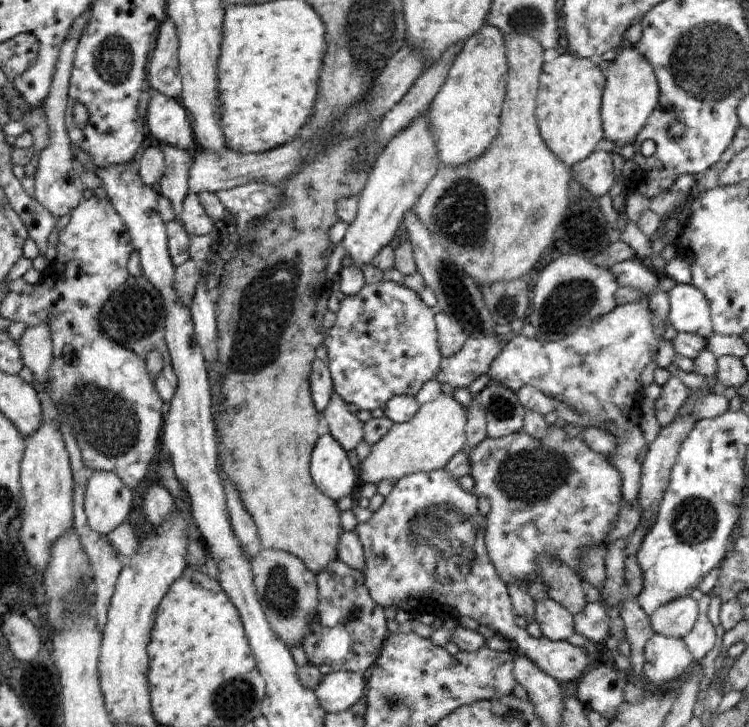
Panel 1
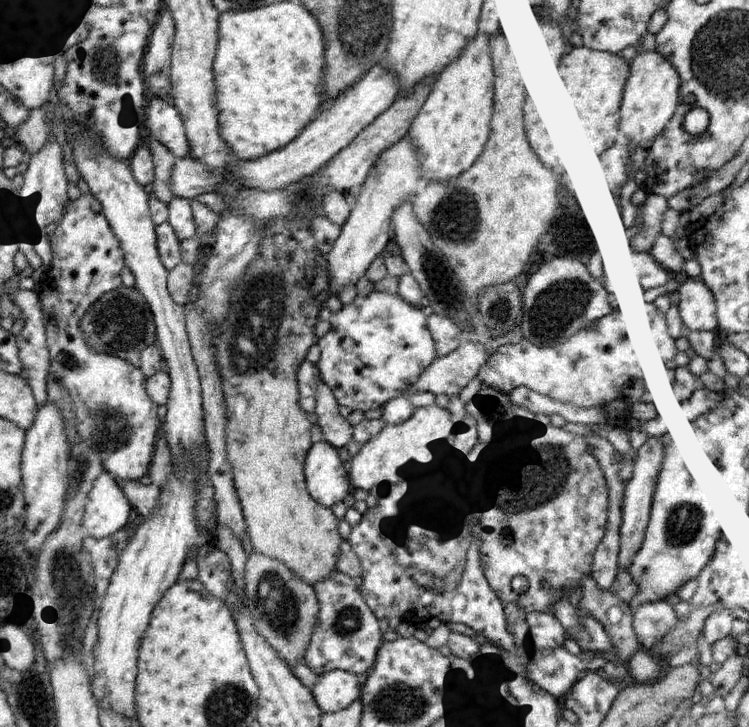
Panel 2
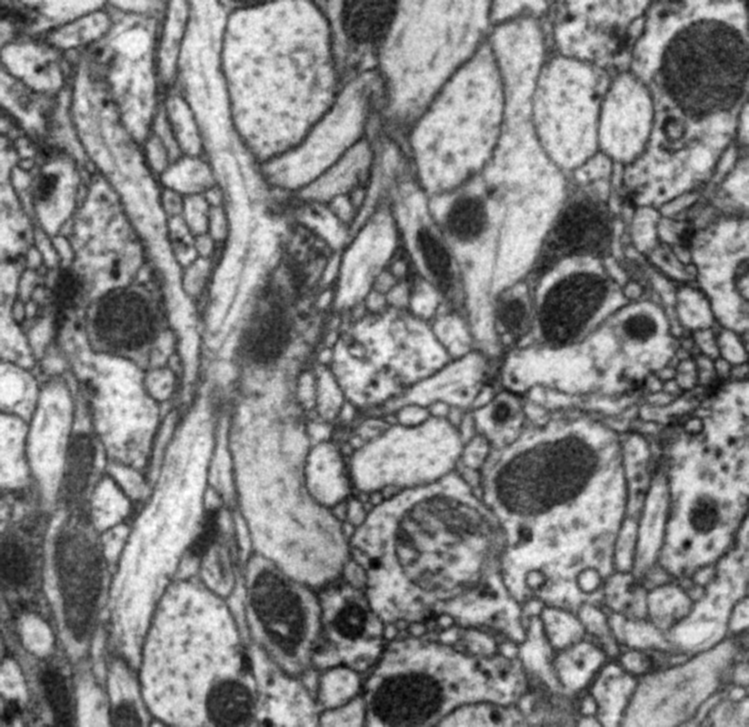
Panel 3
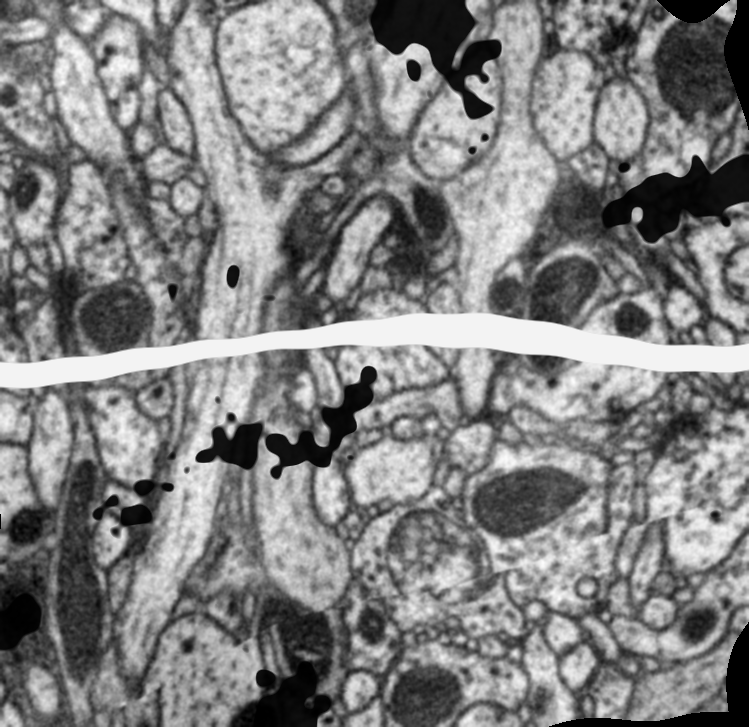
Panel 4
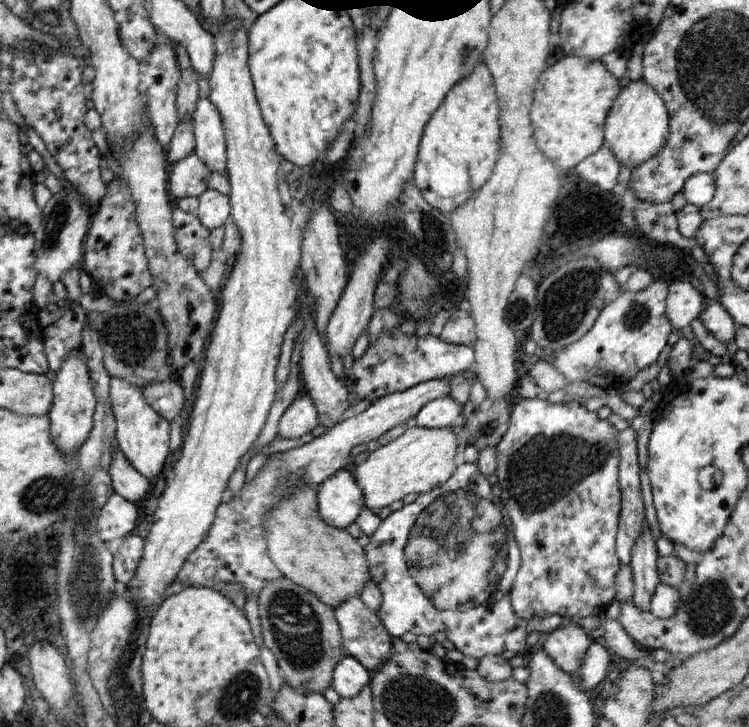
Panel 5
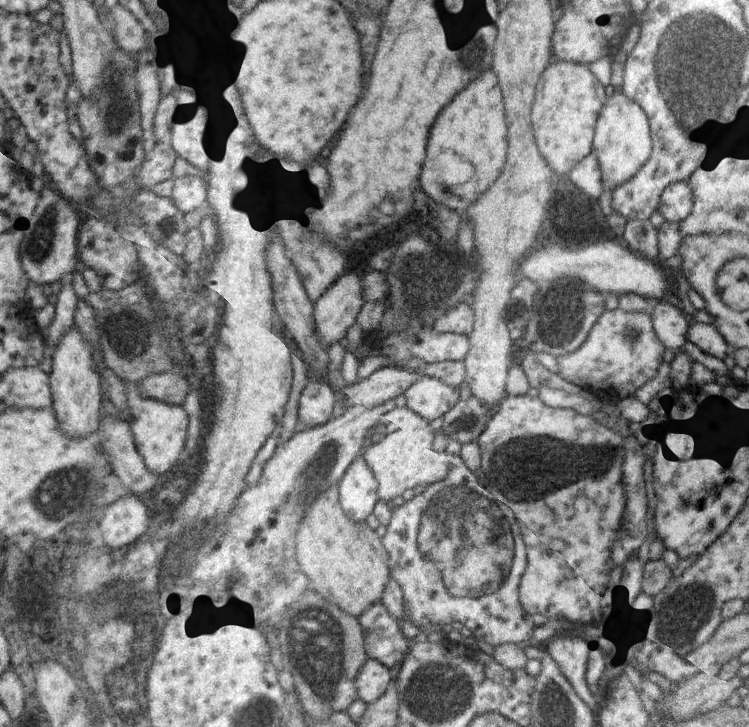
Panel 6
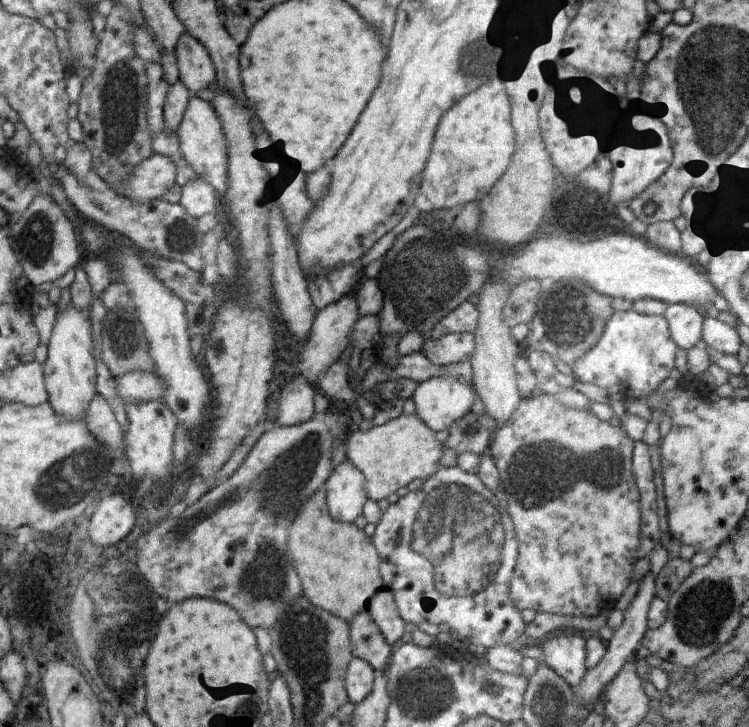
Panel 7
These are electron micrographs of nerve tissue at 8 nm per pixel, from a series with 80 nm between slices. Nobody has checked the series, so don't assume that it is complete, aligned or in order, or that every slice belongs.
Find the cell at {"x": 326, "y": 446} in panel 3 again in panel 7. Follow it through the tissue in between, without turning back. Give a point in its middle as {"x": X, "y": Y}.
{"x": 345, "y": 488}

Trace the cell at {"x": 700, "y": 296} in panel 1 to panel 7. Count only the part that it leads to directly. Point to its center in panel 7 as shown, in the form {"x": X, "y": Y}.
{"x": 686, "y": 324}

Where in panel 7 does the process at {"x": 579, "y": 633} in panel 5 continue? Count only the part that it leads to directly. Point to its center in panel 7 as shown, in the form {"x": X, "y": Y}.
{"x": 566, "y": 654}

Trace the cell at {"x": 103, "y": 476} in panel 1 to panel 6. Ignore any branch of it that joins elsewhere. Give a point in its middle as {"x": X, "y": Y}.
{"x": 124, "y": 522}

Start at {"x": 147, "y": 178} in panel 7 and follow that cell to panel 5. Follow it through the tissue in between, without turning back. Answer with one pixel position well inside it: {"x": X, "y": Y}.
{"x": 190, "y": 178}

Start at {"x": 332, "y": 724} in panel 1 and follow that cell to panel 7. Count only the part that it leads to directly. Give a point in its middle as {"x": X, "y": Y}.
{"x": 368, "y": 721}

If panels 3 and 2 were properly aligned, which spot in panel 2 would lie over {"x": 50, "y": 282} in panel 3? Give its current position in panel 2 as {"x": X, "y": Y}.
{"x": 39, "y": 291}

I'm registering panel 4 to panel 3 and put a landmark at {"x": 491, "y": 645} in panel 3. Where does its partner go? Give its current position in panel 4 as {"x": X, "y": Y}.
{"x": 494, "y": 644}

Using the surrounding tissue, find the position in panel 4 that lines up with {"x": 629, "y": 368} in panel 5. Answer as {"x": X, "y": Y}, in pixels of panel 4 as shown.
{"x": 630, "y": 401}

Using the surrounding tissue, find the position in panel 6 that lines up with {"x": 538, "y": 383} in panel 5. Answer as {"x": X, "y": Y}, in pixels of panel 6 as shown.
{"x": 528, "y": 385}

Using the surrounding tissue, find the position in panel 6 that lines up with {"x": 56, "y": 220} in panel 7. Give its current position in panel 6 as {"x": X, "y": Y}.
{"x": 61, "y": 227}

